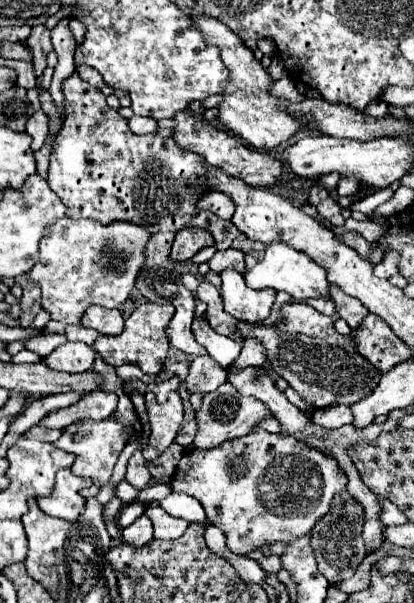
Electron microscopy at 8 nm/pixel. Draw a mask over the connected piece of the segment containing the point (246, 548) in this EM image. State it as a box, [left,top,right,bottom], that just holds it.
[171,429,347,555]

